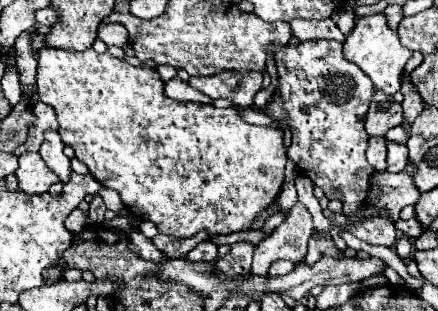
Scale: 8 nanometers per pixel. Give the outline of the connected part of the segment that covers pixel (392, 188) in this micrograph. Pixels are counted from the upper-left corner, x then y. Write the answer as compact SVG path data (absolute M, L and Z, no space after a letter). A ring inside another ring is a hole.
M407 162L407 168L397 174L375 172L369 188L369 212L377 214L381 208L385 208L393 222L399 220L401 208L415 204L421 196L421 190L417 190L413 182L415 172L417 168L413 162Z

